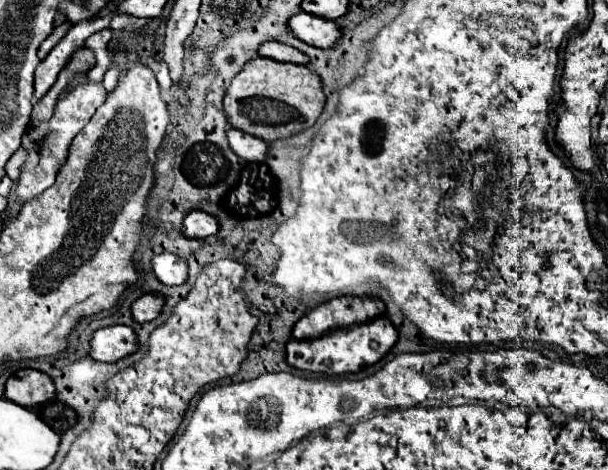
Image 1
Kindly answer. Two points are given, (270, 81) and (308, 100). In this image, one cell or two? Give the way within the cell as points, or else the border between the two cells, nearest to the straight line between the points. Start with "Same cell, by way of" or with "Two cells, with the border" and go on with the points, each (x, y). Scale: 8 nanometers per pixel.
Same cell, by way of (285, 97)

